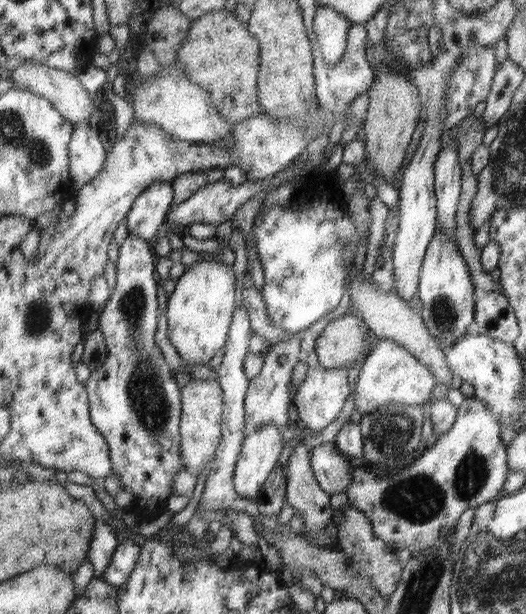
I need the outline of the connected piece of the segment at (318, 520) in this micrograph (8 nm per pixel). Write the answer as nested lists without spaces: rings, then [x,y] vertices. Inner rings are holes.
[[[299,437],[292,439],[293,441],[298,440],[298,444],[295,445],[287,463],[287,502],[293,507],[295,513],[299,513],[304,519],[303,525],[307,529],[305,538],[310,543],[320,547],[335,547],[337,543],[333,542],[330,536],[325,536],[325,527],[329,525],[334,514],[332,505],[330,505],[330,494],[320,487],[315,478],[311,465],[311,450],[308,450],[308,447],[300,442]]]

